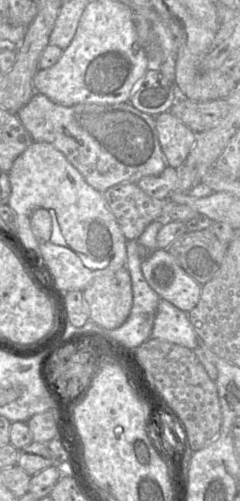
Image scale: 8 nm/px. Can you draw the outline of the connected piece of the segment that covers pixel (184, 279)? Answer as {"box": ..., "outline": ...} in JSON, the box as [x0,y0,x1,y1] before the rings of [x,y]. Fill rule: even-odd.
{"box":[141,249,202,313],"outline":[[[156,249],[152,255],[143,259],[141,271],[149,286],[178,309],[188,313],[198,304],[202,285],[189,276],[166,249]]]}

